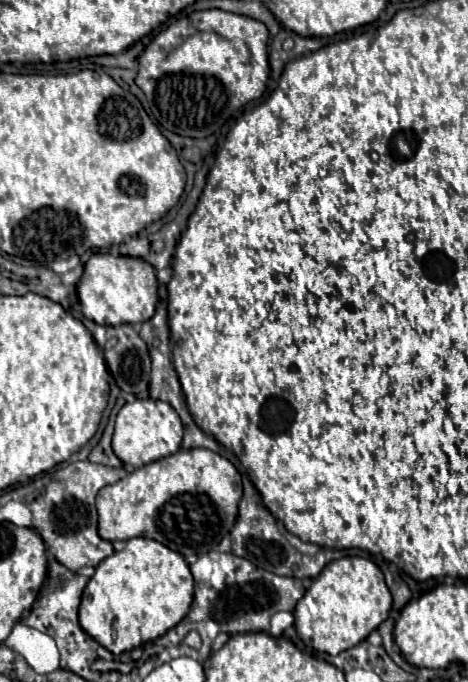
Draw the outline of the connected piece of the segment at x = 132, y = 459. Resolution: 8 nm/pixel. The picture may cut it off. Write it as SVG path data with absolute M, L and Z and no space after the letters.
M134 400L120 408L116 416L116 430L112 438L114 454L130 468L140 468L148 462L166 458L180 450L182 442L182 422L176 410L162 400Z

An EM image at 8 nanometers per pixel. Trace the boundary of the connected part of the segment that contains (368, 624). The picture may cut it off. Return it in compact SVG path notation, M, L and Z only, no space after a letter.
M346 556L332 560L318 578L314 578L292 616L294 628L306 646L336 656L366 640L366 636L388 618L390 608L392 596L380 568L368 558Z

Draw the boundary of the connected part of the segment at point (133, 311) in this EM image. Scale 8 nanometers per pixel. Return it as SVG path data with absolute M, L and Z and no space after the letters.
M92 254L84 264L84 274L78 282L78 298L82 314L96 324L136 324L146 322L154 316L158 302L158 282L154 268L132 256L112 256L112 254Z

